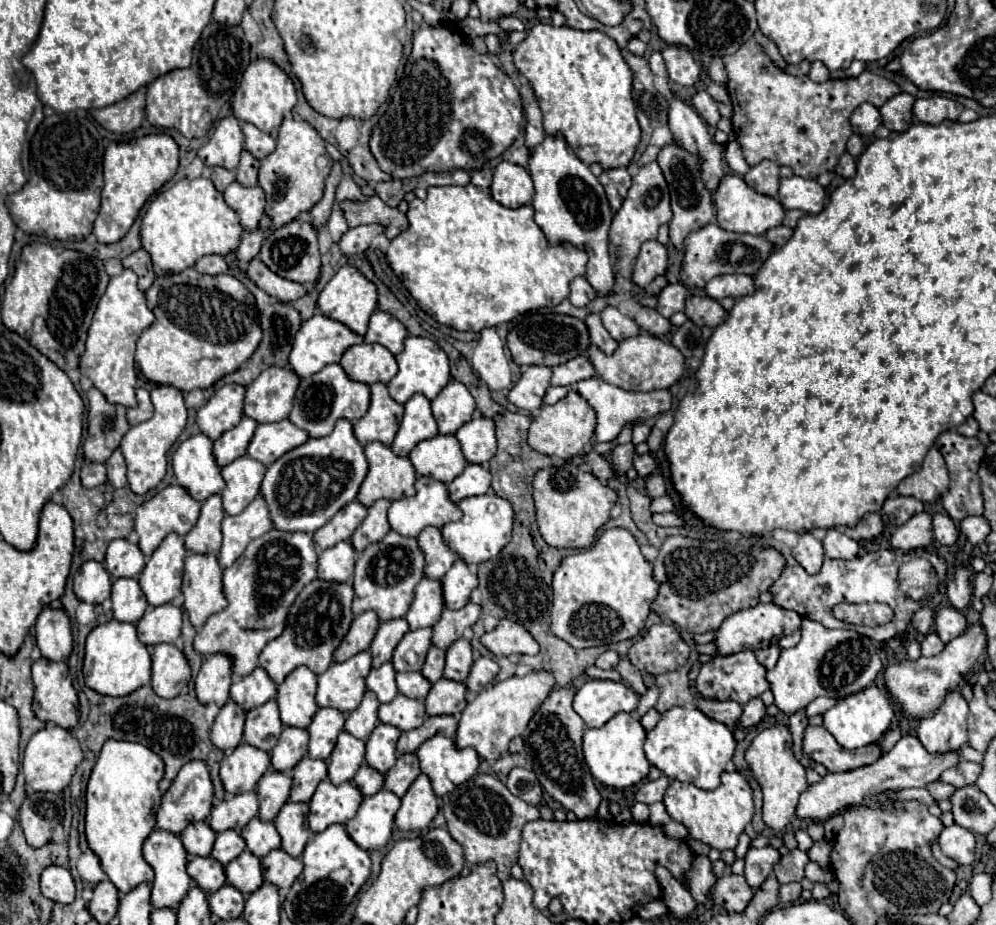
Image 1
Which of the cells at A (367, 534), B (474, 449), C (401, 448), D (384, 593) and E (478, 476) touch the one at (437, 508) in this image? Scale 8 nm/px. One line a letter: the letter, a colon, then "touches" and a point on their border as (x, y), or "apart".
A: touches (386, 516)
B: apart
C: apart
D: touches (402, 535)
E: touches (449, 496)

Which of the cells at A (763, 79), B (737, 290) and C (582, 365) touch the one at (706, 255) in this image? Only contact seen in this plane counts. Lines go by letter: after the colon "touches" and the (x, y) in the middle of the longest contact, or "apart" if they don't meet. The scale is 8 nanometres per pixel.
A: apart
B: touches (725, 274)
C: apart

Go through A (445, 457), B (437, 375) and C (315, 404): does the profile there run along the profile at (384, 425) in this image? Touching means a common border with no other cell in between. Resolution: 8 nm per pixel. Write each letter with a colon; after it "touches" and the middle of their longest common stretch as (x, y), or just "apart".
A: apart
B: touches (391, 396)
C: touches (367, 408)

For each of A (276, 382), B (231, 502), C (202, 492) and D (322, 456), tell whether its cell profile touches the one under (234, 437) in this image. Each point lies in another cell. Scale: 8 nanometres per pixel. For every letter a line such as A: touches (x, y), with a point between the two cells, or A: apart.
A: touches (251, 419)
B: touches (233, 460)
C: touches (214, 457)
D: apart

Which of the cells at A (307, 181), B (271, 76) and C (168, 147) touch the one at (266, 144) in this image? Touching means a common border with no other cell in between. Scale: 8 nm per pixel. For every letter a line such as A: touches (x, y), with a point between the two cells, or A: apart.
A: touches (272, 151)
B: touches (258, 128)
C: apart

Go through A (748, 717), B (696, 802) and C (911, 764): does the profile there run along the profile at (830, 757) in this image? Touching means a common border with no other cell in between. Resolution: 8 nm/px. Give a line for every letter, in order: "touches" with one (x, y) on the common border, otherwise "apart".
A: apart
B: apart
C: touches (855, 767)

